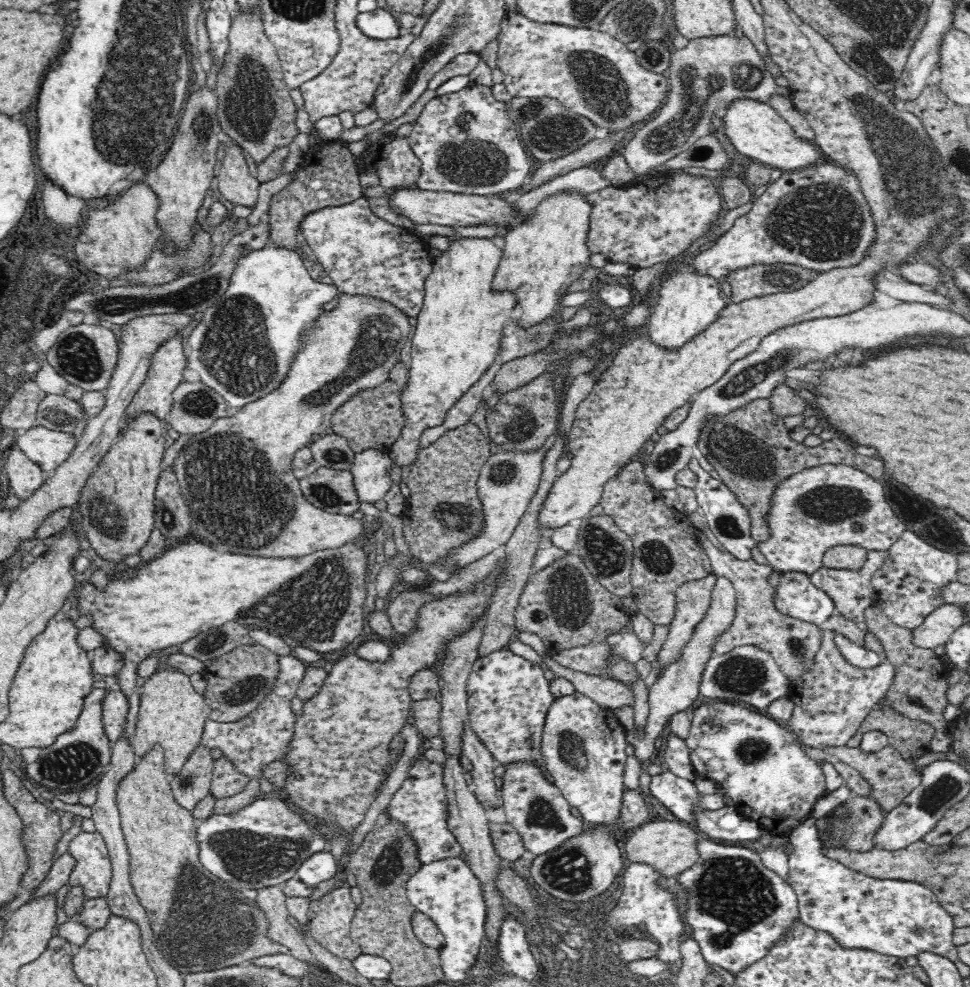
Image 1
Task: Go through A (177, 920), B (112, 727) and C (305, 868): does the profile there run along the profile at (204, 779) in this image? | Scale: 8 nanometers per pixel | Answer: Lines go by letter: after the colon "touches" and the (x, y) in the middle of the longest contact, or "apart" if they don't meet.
A: touches (174, 798)
B: apart
C: apart

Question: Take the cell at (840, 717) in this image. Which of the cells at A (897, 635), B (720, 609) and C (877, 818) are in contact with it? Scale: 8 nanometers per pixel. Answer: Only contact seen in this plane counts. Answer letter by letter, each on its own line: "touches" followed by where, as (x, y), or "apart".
A: touches (891, 679)
B: apart
C: apart

